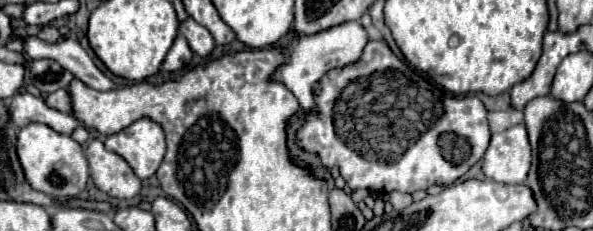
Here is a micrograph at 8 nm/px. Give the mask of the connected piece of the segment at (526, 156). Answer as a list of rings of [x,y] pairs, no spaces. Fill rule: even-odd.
[[[523,124],[493,134],[483,158],[483,172],[501,184],[523,184],[531,166],[531,146]]]

